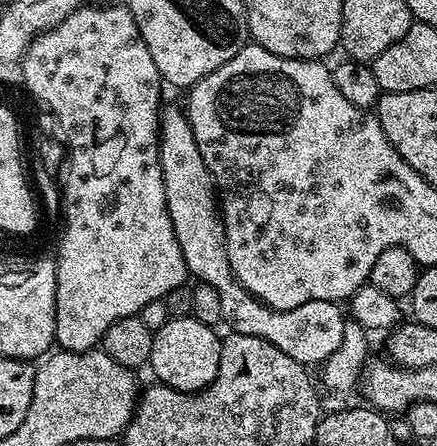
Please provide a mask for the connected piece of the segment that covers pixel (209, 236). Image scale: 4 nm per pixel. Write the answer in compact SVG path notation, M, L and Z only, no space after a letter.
M175 106L162 111L159 116L159 159L161 160L161 172L165 180L165 200L169 208L169 220L173 220L173 232L177 236L177 244L181 248L181 256L187 265L188 275L196 283L204 282L213 288L221 296L221 316L228 331L245 336L257 336L261 340L269 340L285 356L297 360L308 368L318 367L341 345L345 335L345 324L348 315L344 307L337 302L329 300L309 300L309 304L297 304L297 308L288 310L272 310L264 302L260 302L235 279L233 268L229 264L229 248L225 236L225 224L221 213L221 202L217 197L217 187L212 178L205 160L201 156L201 148L197 148L197 136L193 136L193 128L186 113Z

